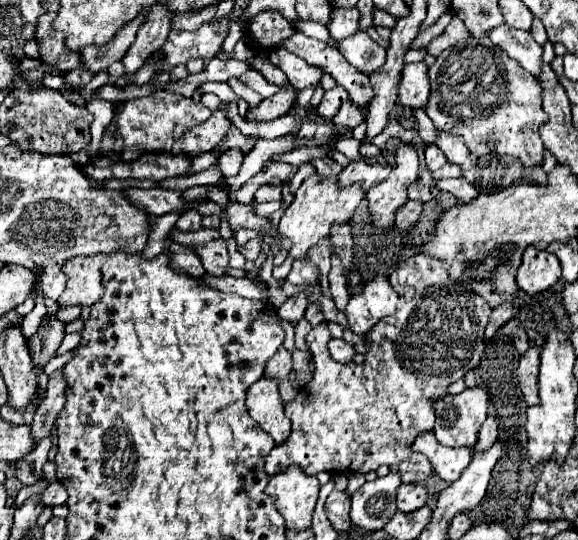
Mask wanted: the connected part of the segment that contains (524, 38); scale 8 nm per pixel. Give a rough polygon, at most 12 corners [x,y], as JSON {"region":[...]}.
{"region":[[500,25],[490,41],[528,73],[540,73],[542,47],[530,33]]}

